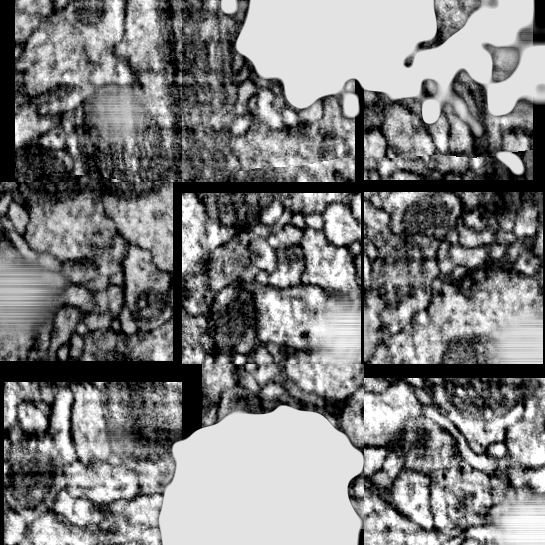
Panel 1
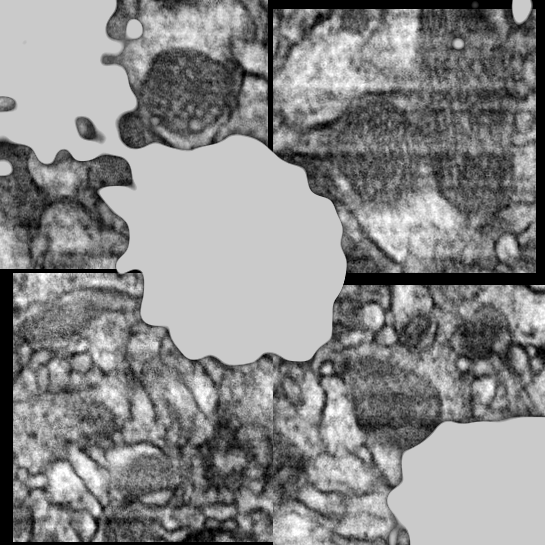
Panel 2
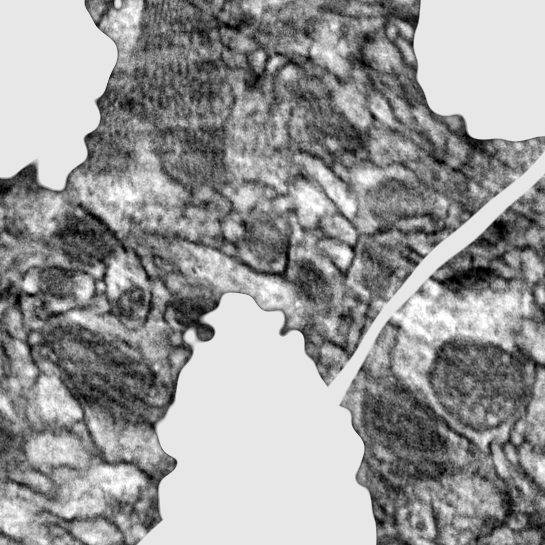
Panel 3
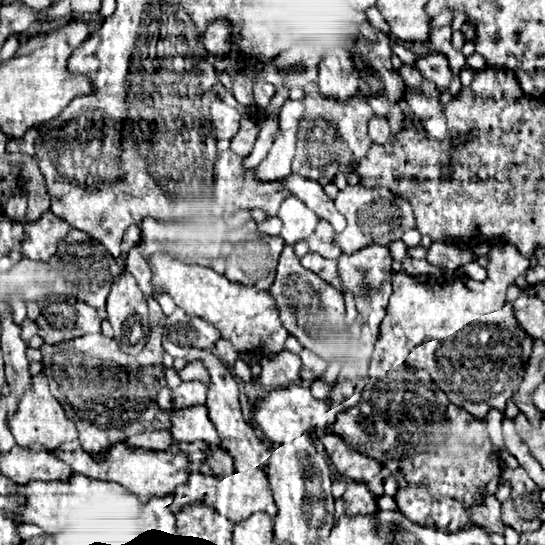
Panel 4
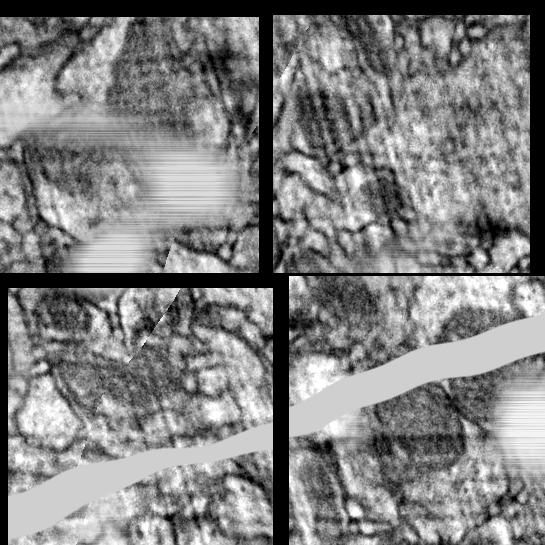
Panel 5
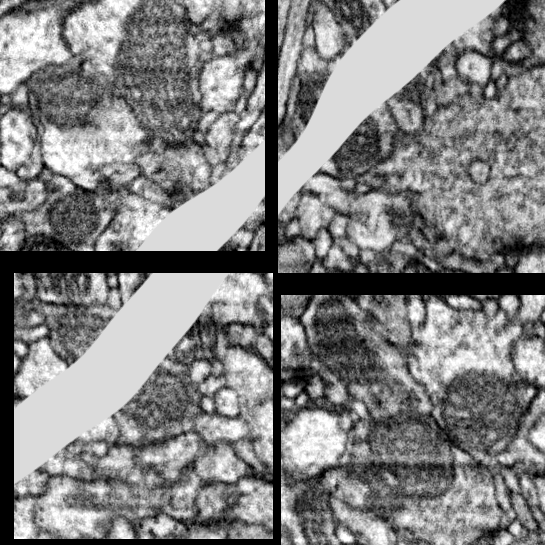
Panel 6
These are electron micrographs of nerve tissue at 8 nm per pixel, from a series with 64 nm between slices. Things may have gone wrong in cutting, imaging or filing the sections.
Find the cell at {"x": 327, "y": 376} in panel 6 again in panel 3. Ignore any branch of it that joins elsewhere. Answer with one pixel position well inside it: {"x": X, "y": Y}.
{"x": 331, "y": 354}

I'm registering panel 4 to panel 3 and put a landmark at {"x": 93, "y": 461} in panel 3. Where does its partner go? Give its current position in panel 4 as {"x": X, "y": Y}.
{"x": 86, "y": 479}

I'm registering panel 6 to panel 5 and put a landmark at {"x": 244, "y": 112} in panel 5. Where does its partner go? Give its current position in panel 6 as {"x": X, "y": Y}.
{"x": 254, "y": 67}

